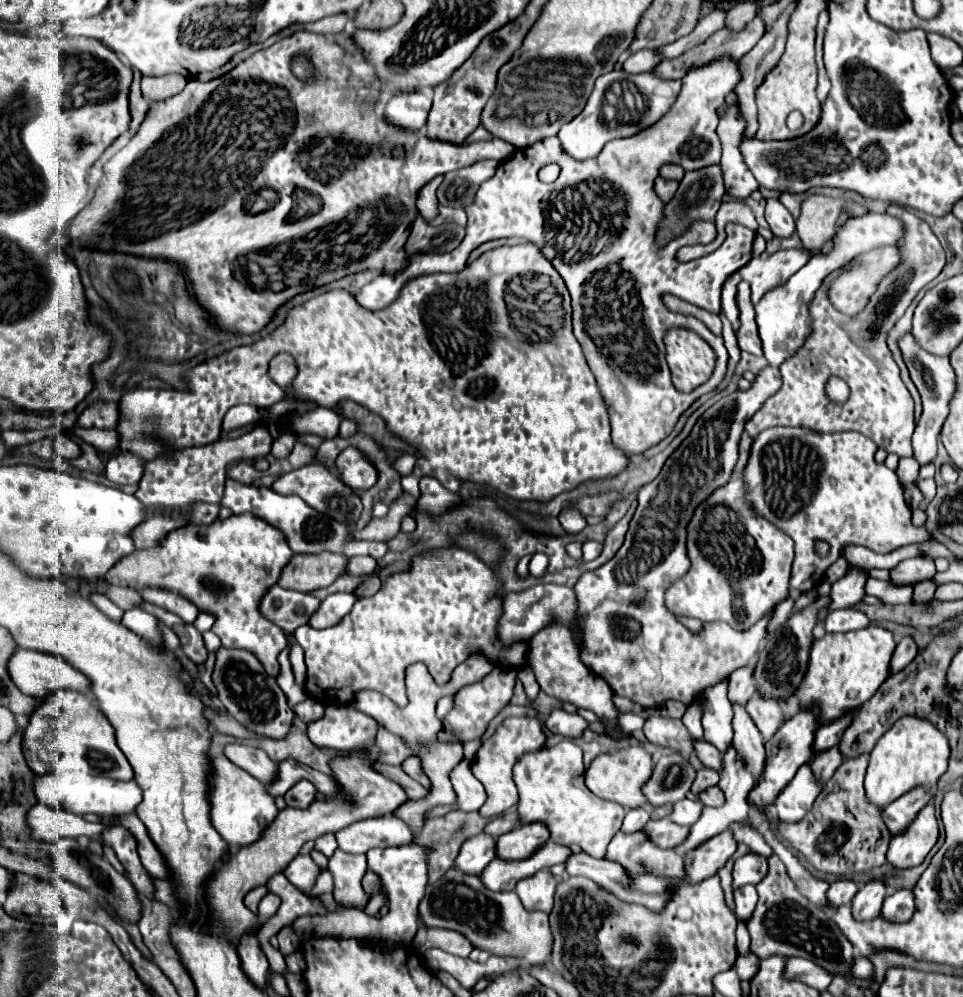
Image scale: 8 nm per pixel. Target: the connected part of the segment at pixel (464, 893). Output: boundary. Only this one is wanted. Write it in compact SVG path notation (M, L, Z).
M448 870L438 882L428 884L426 896L420 902L420 924L450 928L464 934L476 948L486 950L496 956L510 956L520 960L524 966L546 966L552 954L552 930L548 924L548 914L524 910L516 892L492 892L482 886L478 876L468 876L458 870Z

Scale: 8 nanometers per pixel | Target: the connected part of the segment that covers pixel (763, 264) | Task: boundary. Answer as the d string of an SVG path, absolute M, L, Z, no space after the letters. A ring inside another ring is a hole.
M805 248L780 250L766 260L748 262L748 266L740 268L740 276L752 286L752 302L760 302L760 298L768 290L774 290L774 286L782 286L786 278L796 274L798 268L802 268L802 263L810 259L810 252Z

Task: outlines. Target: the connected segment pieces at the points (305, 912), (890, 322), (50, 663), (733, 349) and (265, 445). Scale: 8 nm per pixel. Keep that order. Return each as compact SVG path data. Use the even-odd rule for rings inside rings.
M276 874L274 878L268 880L266 884L268 892L280 896L282 904L278 908L278 912L264 924L266 932L264 934L278 934L280 928L292 924L296 918L300 916L324 916L328 914L328 910L324 908L324 904L320 902L318 896L310 896L304 894L302 890L296 890L296 886L292 886L284 874Z
M896 204L888 206L886 212L904 222L904 242L896 242L902 256L900 266L880 280L868 306L856 316L844 316L832 306L828 290L840 272L828 274L810 304L812 332L804 346L782 364L782 388L746 422L744 430L748 436L754 438L772 426L802 426L814 432L854 430L874 440L886 452L898 454L900 458L912 456L908 438L914 432L914 400L900 378L900 368L886 340L914 296L942 272L944 250L930 226L916 214ZM832 374L838 374L850 386L850 398L844 404L834 404L824 394L824 384Z
M16 650L8 662L8 672L16 686L34 698L46 698L48 694L56 690L80 690L82 694L90 694L90 682L84 674L80 674L74 666L64 662L62 658L56 658L52 654L44 652L32 652L32 650Z
M720 312L720 318L722 318L722 322L724 322L722 338L724 338L724 344L726 344L728 354L730 354L728 370L730 370L730 374L732 374L732 372L734 372L734 368L736 368L736 364L738 364L738 360L740 360L740 348L738 348L738 340L736 340L736 334L734 334L734 330L732 330L730 320L726 318L726 314L724 314L724 312Z
M258 422L258 426L238 438L226 438L216 440L208 446L198 448L186 448L176 454L170 454L168 458L160 462L146 462L144 474L138 484L138 490L134 496L144 506L174 506L174 508L186 508L192 502L220 502L224 494L226 482L226 466L248 460L248 458L260 458L268 456L272 446L272 436L268 432L268 426Z

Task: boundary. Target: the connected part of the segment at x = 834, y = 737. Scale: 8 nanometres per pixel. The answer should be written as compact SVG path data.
M846 714L844 718L838 718L836 722L830 722L828 726L820 726L820 730L816 730L816 754L820 750L830 750L832 746L836 746L842 738L842 732L846 730L846 726L850 724L852 714Z

